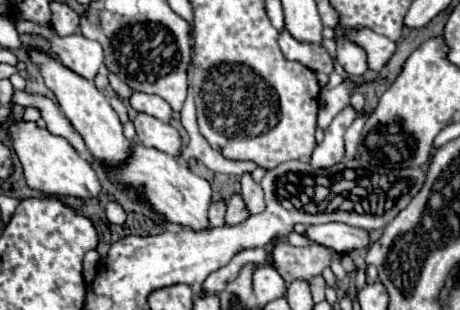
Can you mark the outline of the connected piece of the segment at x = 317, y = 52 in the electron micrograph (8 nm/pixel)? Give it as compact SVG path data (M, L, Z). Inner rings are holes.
M283 29L279 33L279 47L287 59L299 61L313 71L323 71L327 75L333 71L333 59L321 45L301 43L295 37L291 37L291 33L287 29Z

